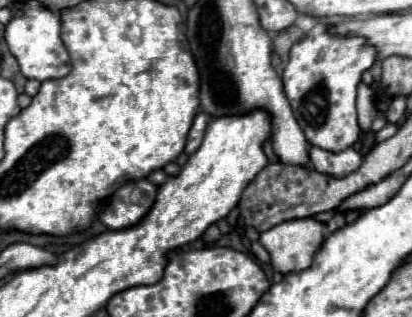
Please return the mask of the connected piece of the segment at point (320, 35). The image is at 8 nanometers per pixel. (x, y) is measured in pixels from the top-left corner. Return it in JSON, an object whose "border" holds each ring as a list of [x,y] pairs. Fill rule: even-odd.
{"border":[[[316,23],[304,39],[294,43],[290,51],[290,61],[282,73],[284,93],[292,105],[292,113],[302,127],[310,145],[340,151],[352,147],[360,139],[360,127],[356,119],[356,91],[362,81],[362,73],[368,71],[378,61],[378,49],[368,43],[366,37],[358,35],[336,35],[330,31],[330,23]]]}

